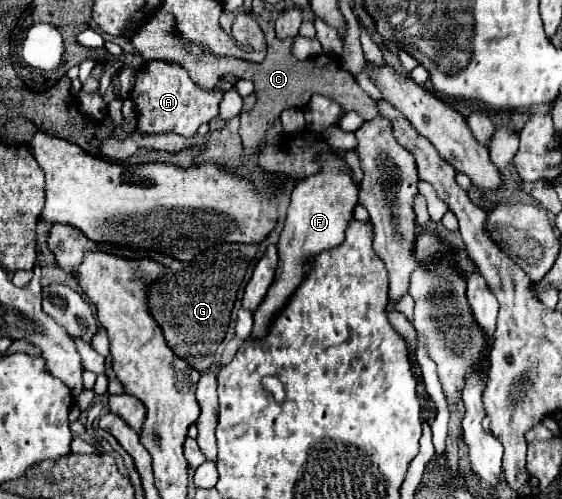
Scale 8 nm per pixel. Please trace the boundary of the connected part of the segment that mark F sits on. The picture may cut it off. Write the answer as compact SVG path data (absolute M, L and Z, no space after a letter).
M324 155L324 159L320 159L320 171L316 175L296 181L290 195L284 231L278 241L280 269L276 269L276 279L268 289L262 305L254 311L254 329L250 337L260 339L264 335L264 331L268 329L268 321L284 307L286 299L300 285L304 277L302 263L306 261L306 257L332 249L344 241L344 231L358 203L358 189L360 187L352 179L352 171L348 171L348 167L344 167L344 163L336 159L336 155Z

